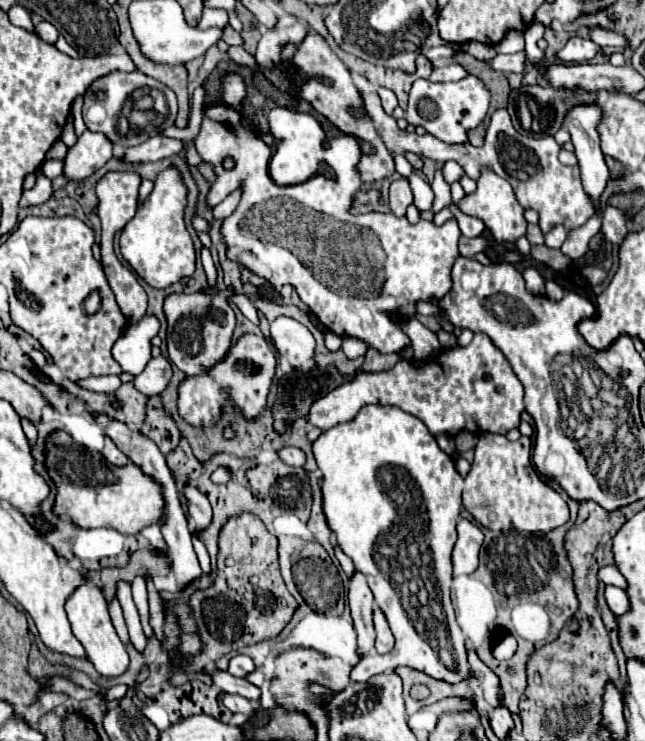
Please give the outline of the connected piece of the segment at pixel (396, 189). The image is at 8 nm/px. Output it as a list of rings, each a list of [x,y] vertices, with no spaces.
[[[404,178],[390,184],[390,200],[388,200],[388,204],[390,204],[390,210],[396,216],[406,214],[406,208],[412,204],[412,190],[410,190],[410,184]]]

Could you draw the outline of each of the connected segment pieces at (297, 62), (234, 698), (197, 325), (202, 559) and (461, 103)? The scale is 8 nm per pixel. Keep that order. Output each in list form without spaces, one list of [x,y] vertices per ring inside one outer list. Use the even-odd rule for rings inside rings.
[[[308,34],[308,36],[304,38],[304,42],[300,44],[300,48],[298,48],[298,52],[296,52],[292,64],[294,64],[296,68],[300,68],[304,74],[312,76],[308,82],[302,84],[302,88],[300,88],[298,94],[300,94],[304,100],[308,100],[308,102],[314,106],[314,110],[316,110],[318,114],[326,116],[326,118],[328,118],[338,130],[342,130],[344,134],[352,134],[352,136],[356,136],[356,138],[360,138],[360,140],[370,142],[370,144],[374,146],[374,150],[376,150],[376,156],[370,158],[370,172],[368,172],[368,174],[370,174],[370,176],[378,176],[378,180],[380,180],[380,178],[390,178],[390,176],[394,174],[394,170],[396,170],[396,168],[394,168],[394,160],[392,160],[388,148],[384,146],[382,138],[378,138],[378,130],[376,130],[374,122],[370,122],[370,118],[366,118],[366,114],[354,116],[354,114],[350,112],[352,108],[364,108],[364,106],[362,106],[362,96],[360,96],[358,88],[354,86],[348,68],[346,68],[346,66],[340,62],[340,58],[330,50],[328,42],[326,42],[320,34]]]
[[[222,694],[222,698],[224,698],[224,704],[226,704],[226,708],[228,710],[232,710],[234,714],[250,714],[252,710],[248,708],[248,700],[246,698],[242,698],[242,696],[238,696],[238,694]]]
[[[222,286],[216,294],[172,294],[164,302],[164,312],[168,318],[168,354],[170,360],[188,376],[204,374],[214,366],[214,362],[222,362],[232,346],[232,332],[236,328],[236,316],[230,308],[230,296],[234,294],[232,288]]]
[[[192,532],[192,543],[202,571],[206,574],[210,574],[212,571],[210,556],[205,545],[197,538],[195,532]]]
[[[466,76],[458,82],[430,82],[418,78],[412,84],[408,96],[406,120],[412,126],[422,126],[434,138],[446,144],[462,144],[468,142],[468,132],[474,130],[486,116],[490,104],[490,92],[476,76]]]

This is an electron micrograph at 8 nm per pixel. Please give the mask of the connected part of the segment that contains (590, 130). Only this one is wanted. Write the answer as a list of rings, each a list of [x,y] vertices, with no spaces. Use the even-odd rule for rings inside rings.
[[[576,106],[564,120],[564,128],[572,134],[572,144],[576,148],[584,190],[590,198],[594,198],[596,212],[602,208],[600,196],[608,184],[608,166],[604,162],[600,136],[596,130],[600,116],[602,112],[598,106]]]

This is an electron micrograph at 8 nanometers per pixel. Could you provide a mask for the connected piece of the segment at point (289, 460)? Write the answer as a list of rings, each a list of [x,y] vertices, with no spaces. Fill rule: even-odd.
[[[284,446],[278,454],[280,454],[280,458],[282,458],[286,464],[290,464],[290,466],[304,466],[304,464],[306,464],[306,454],[304,454],[304,450],[300,450],[300,448]]]

